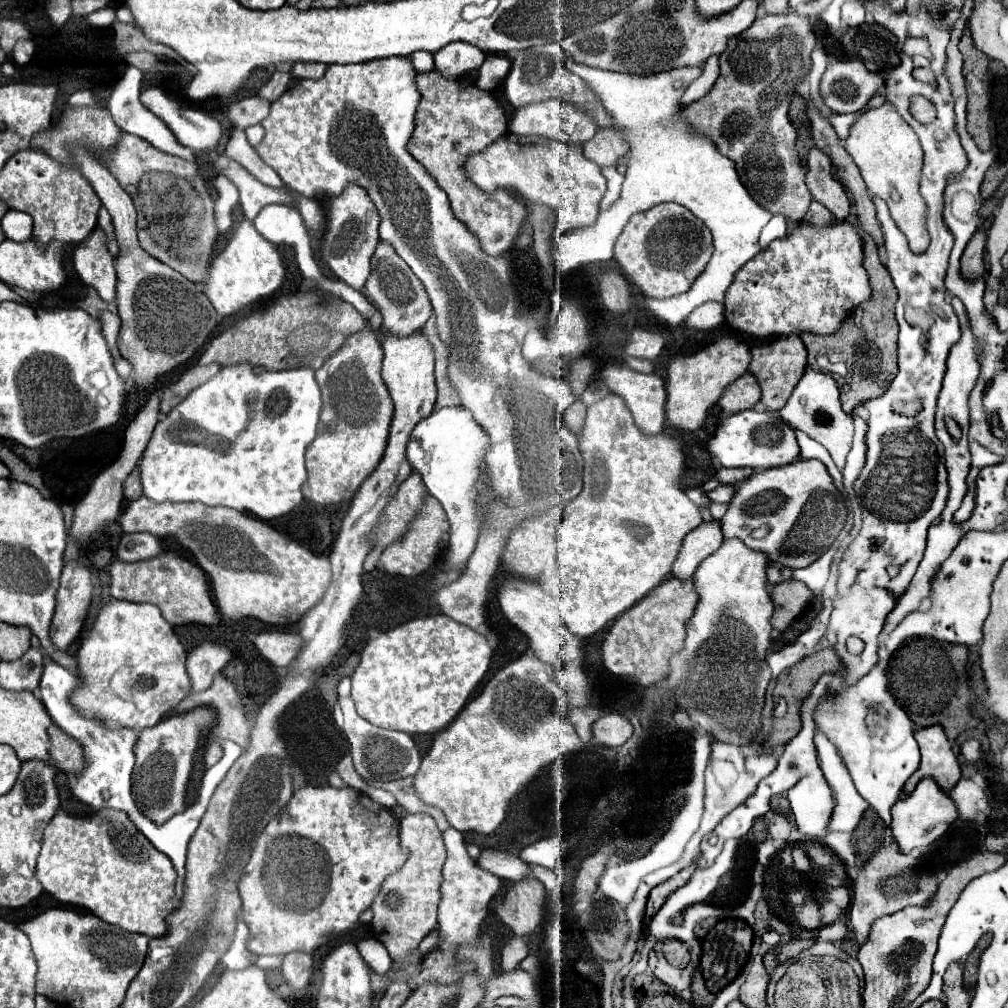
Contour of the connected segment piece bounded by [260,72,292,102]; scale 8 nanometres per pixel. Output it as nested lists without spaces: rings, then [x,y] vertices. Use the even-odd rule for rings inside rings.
[[[274,72],[272,80],[260,90],[260,96],[270,100],[270,102],[274,102],[286,90],[286,84],[290,82],[290,78],[292,78],[290,72]]]

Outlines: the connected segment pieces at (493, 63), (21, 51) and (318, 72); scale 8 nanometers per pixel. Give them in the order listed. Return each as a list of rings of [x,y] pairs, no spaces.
[[[488,56],[486,62],[480,66],[480,76],[476,80],[476,86],[480,90],[494,90],[506,76],[510,70],[510,58],[508,56]]]
[[[20,40],[16,46],[14,46],[14,52],[12,52],[12,60],[22,66],[22,64],[28,64],[30,58],[34,54],[34,42],[32,40]]]
[[[294,62],[292,64],[292,74],[296,78],[312,78],[312,80],[316,80],[316,78],[320,78],[324,74],[324,70],[326,70],[326,66],[320,64],[320,62]]]

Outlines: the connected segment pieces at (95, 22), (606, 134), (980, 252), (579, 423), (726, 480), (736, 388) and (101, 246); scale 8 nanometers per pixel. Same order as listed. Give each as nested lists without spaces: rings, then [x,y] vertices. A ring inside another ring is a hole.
[[[111,7],[96,10],[96,12],[92,12],[92,14],[88,16],[88,22],[90,22],[90,26],[94,26],[94,28],[108,28],[108,26],[112,26],[112,22],[114,22],[114,10],[112,10]]]
[[[600,128],[590,142],[584,144],[584,156],[598,166],[616,166],[616,160],[626,152],[626,144],[608,128]]]
[[[984,222],[976,234],[972,236],[972,240],[968,242],[962,260],[960,260],[960,272],[966,280],[974,280],[980,278],[984,274],[984,248],[986,248],[986,230],[988,230],[988,222]]]
[[[574,402],[574,404],[566,410],[564,418],[566,418],[568,430],[570,430],[572,434],[576,434],[576,438],[580,438],[582,426],[584,426],[584,420],[586,420],[586,406],[584,406],[582,402]]]
[[[722,468],[722,470],[716,472],[716,480],[720,484],[732,484],[732,486],[736,486],[742,480],[750,478],[750,474],[752,474],[752,470],[746,470],[746,468]]]
[[[744,374],[742,378],[726,386],[726,390],[722,392],[718,400],[718,406],[726,414],[736,414],[746,408],[752,408],[758,400],[760,400],[760,388],[758,388],[756,378],[752,374]]]
[[[100,226],[76,246],[74,250],[74,270],[84,284],[94,286],[104,302],[114,302],[116,298],[116,268],[114,256],[108,250],[108,238]]]

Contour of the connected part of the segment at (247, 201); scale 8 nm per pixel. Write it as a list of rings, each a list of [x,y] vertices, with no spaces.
[[[212,154],[212,160],[214,160],[214,166],[216,166],[218,174],[224,174],[226,178],[230,178],[238,186],[240,206],[242,206],[242,212],[248,220],[254,220],[256,214],[266,204],[286,204],[286,206],[296,204],[296,198],[288,188],[264,186],[262,182],[252,178],[238,162],[234,162],[226,156]]]

